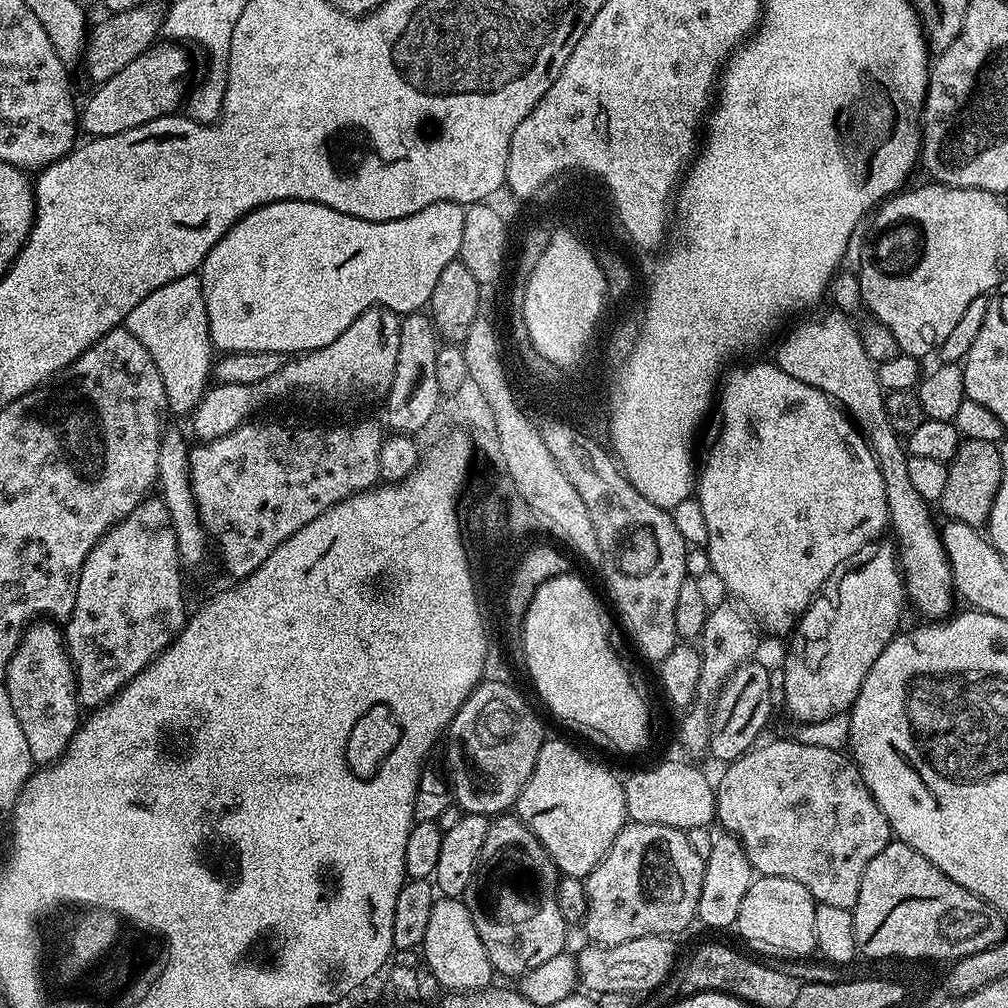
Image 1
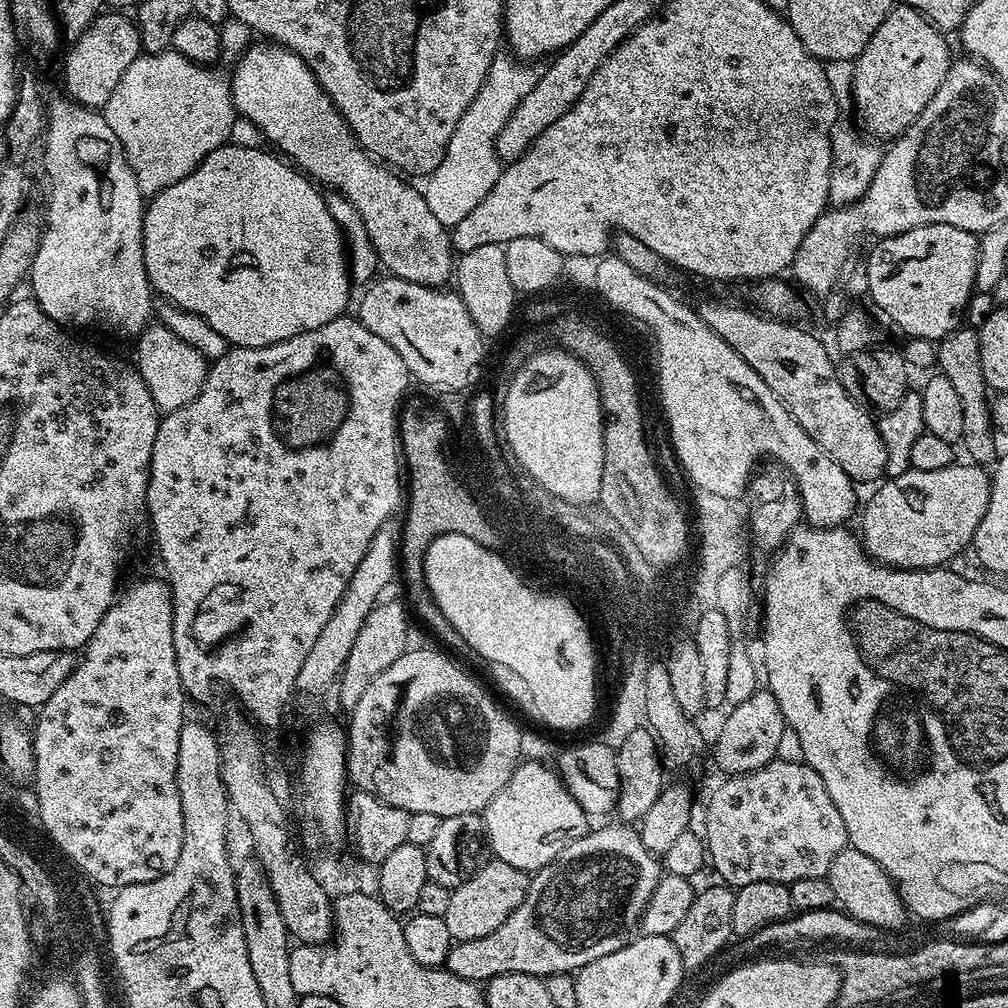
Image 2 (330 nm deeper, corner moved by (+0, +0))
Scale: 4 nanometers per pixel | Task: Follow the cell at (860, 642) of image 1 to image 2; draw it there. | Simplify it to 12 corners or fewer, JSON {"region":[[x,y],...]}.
{"region":[[912,468],[869,498],[858,536],[890,568],[967,549],[992,481]]}

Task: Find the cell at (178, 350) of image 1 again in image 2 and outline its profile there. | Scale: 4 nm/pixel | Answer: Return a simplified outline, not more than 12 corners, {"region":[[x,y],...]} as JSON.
{"region":[[163,322],[139,333],[134,363],[161,413],[204,389],[209,361]]}

